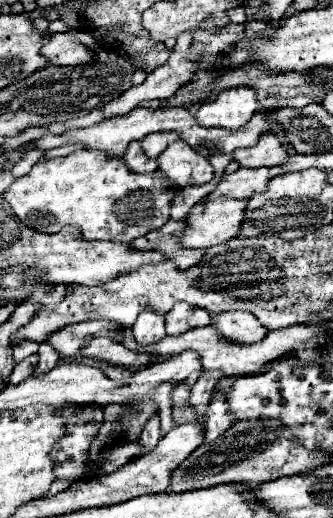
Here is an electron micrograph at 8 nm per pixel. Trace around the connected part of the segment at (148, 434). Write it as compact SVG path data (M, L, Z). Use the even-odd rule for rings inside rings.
M152 414L152 416L148 418L142 434L140 434L140 442L144 444L144 450L142 450L140 454L150 452L150 450L158 444L160 436L162 436L162 432L160 432L160 416L158 416L158 414Z

